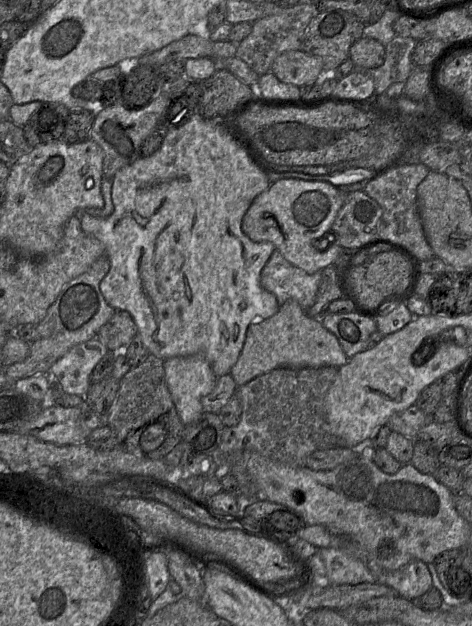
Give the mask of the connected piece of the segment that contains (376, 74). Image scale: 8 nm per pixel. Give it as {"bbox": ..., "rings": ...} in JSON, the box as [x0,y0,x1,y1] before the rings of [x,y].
{"bbox":[353,35,417,95],"rings":[[[396,35],[385,45],[384,63],[377,68],[355,68],[353,71],[372,77],[375,95],[384,93],[395,82],[405,82],[414,68],[412,52],[417,41],[410,37]]]}

